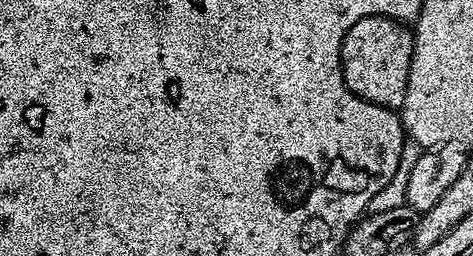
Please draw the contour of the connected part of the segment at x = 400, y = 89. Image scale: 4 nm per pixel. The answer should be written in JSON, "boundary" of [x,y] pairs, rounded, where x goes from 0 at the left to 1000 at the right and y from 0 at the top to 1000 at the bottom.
{"boundary":[[[767,66],[738,109],[723,156],[719,242],[725,320],[742,359],[774,398],[818,426],[846,426],[863,336],[875,137],[831,70]]]}

